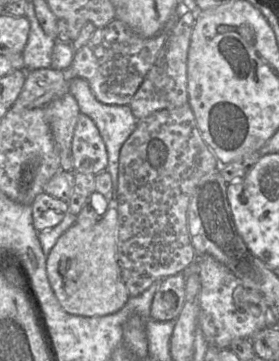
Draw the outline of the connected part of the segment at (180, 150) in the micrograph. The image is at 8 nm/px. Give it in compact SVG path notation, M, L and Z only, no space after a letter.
M184 91L182 105L156 111L137 121L135 130L119 152L115 192L119 222L117 258L131 297L140 295L153 283L182 273L197 260L188 230L187 210L195 187L205 175L218 168L218 163L201 137L187 91Z

